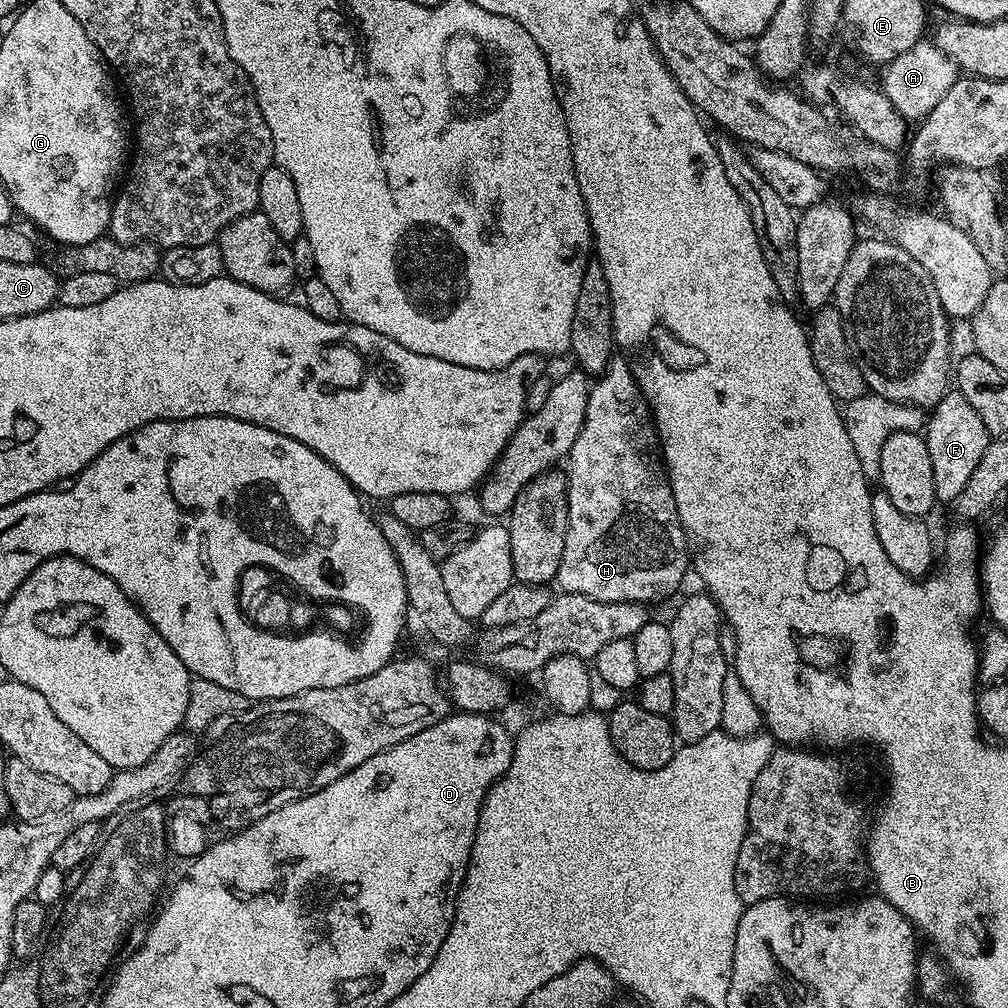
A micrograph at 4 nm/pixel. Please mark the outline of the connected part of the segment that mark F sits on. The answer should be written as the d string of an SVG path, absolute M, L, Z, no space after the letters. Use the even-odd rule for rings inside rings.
M955 390L945 392L935 408L931 409L926 420L927 428L928 432L923 433L923 438L930 450L930 466L934 466L934 490L937 501L954 502L958 494L966 490L966 482L970 482L970 474L974 474L974 466L978 466L978 462L982 462L982 454L986 454L990 443L988 431L986 426L982 426L982 418L978 418L974 406L970 406L970 402L966 402L966 398L962 398L962 394Z

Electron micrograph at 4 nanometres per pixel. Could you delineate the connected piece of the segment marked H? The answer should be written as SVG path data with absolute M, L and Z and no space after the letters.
M613 355L606 370L595 377L588 389L586 402L586 422L582 422L582 434L578 434L578 442L570 450L566 458L566 475L568 478L568 529L566 530L566 547L562 550L562 566L558 566L555 583L560 584L561 593L573 592L586 598L594 598L598 602L630 602L631 604L651 605L651 600L660 600L668 596L684 580L684 571L690 568L688 539L684 537L684 527L678 518L678 510L674 502L672 487L662 459L660 441L656 435L656 421L652 419L652 410L644 399L642 390L636 385L632 368L623 355Z

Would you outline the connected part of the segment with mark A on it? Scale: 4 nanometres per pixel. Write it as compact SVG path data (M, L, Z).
M921 38L914 46L910 46L910 50L906 50L906 54L898 54L898 58L889 62L883 72L882 90L886 98L892 103L896 113L909 122L919 122L928 116L930 110L934 110L934 106L942 102L946 90L950 90L950 86L954 86L958 79L955 62L928 38Z

